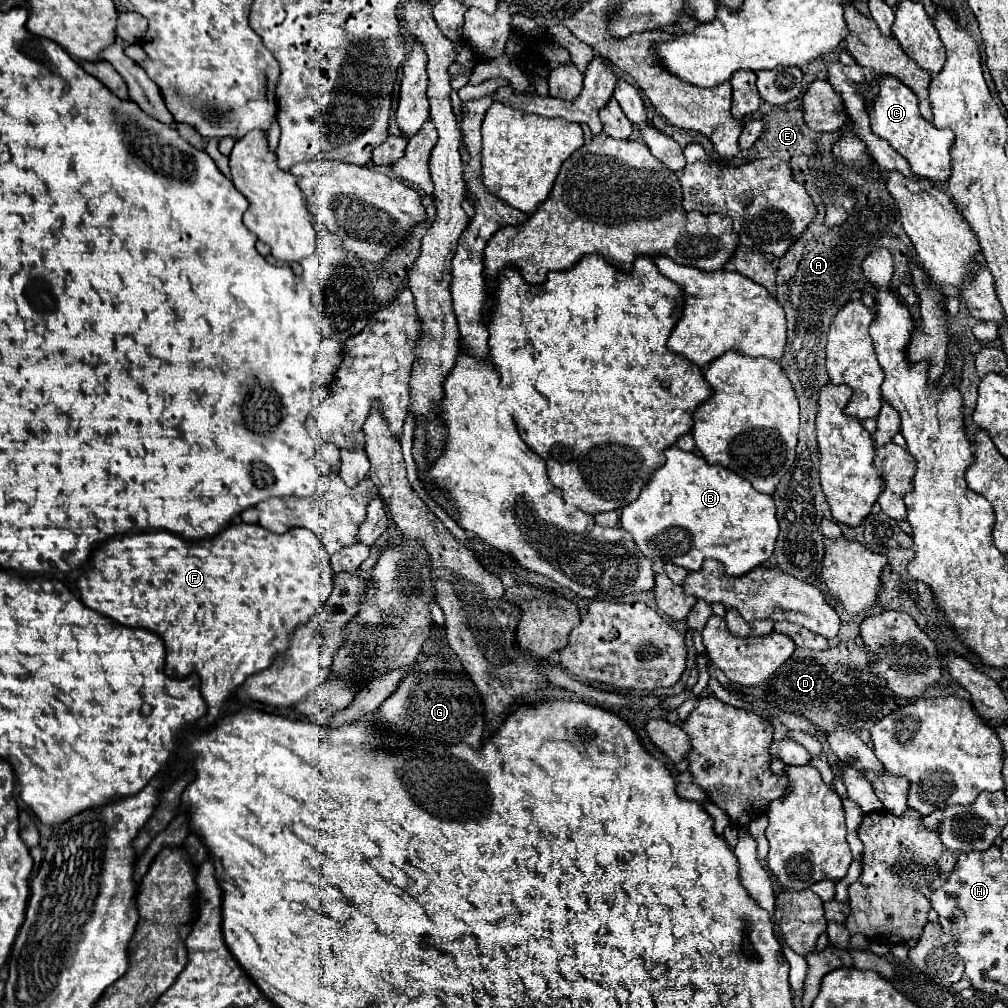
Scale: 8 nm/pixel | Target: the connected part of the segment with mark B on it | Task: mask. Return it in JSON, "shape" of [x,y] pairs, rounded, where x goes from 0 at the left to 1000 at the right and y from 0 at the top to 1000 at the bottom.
{"shape":[[[667,441],[659,447],[659,451],[661,459],[645,473],[645,477],[635,487],[633,495],[615,507],[615,523],[627,531],[631,543],[645,557],[669,559],[681,563],[683,566],[692,566],[698,555],[702,553],[718,559],[722,570],[738,570],[754,559],[758,559],[766,551],[772,533],[768,495],[760,489],[750,487],[734,471],[722,467],[716,461],[704,461],[690,449],[683,449]]]}

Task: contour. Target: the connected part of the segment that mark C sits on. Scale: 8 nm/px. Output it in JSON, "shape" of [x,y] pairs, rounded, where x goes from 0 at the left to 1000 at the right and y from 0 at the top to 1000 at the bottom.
{"shape":[[[877,74],[871,78],[873,92],[867,96],[865,106],[861,110],[865,130],[879,138],[895,156],[901,158],[903,168],[907,174],[925,178],[925,180],[938,180],[942,176],[942,150],[946,144],[946,132],[942,128],[929,128],[921,122],[911,110],[911,96],[903,86],[899,86],[893,78],[885,74]]]}

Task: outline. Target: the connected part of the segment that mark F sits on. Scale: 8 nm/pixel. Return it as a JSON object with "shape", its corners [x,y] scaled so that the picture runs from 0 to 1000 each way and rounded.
{"shape":[[[234,517],[224,521],[216,531],[212,533],[204,533],[204,535],[196,535],[196,537],[183,537],[181,533],[169,529],[169,527],[145,527],[145,529],[125,529],[119,533],[111,533],[105,539],[97,541],[91,547],[89,553],[89,564],[80,571],[76,577],[79,588],[79,594],[85,602],[97,606],[99,610],[105,610],[125,622],[141,622],[147,626],[155,626],[155,630],[161,632],[163,640],[165,640],[165,670],[171,672],[185,672],[188,668],[194,668],[200,676],[200,691],[205,698],[204,710],[196,716],[200,723],[209,720],[214,712],[218,709],[220,697],[230,689],[230,686],[234,682],[238,682],[248,670],[258,668],[260,664],[264,664],[270,654],[274,652],[274,648],[282,646],[282,642],[286,642],[286,630],[292,622],[304,618],[313,606],[317,606],[317,602],[321,600],[321,594],[325,594],[327,586],[329,586],[329,563],[327,563],[327,551],[321,547],[321,543],[317,543],[317,537],[313,535],[313,531],[310,527],[306,527],[304,523],[290,523],[284,529],[276,531],[270,529],[266,525],[262,525],[260,521],[250,521],[250,519],[242,519],[242,517]]]}

